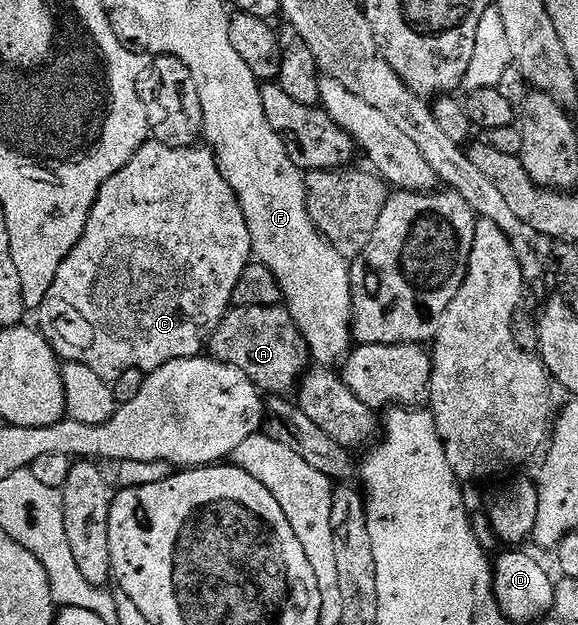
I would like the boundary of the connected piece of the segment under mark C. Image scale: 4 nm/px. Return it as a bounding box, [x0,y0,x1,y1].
[38,140,253,380]

